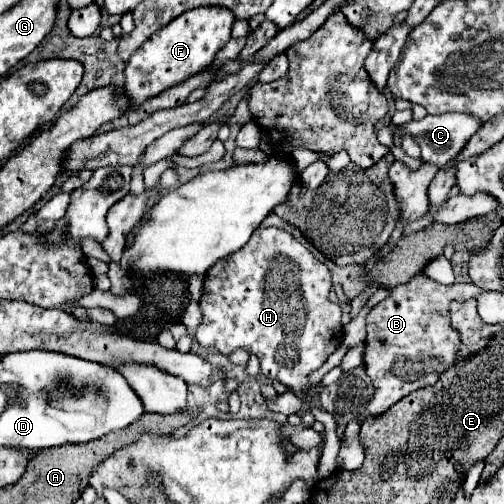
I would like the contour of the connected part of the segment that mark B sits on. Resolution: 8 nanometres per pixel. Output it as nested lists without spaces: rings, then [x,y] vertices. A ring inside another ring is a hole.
[[[426,275],[414,277],[410,283],[396,285],[388,291],[388,297],[366,317],[368,337],[364,367],[376,389],[366,413],[372,417],[384,413],[412,391],[434,385],[440,373],[456,365],[462,341],[460,333],[450,325],[450,303],[478,295],[478,287],[474,283],[440,285]]]

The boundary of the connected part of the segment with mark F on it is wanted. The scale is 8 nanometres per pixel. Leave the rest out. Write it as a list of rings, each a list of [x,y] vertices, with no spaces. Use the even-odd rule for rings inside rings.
[[[200,7],[172,19],[166,27],[156,31],[126,63],[124,69],[126,99],[134,105],[134,109],[138,109],[146,99],[152,99],[162,91],[204,71],[214,61],[216,53],[230,41],[232,23],[234,23],[232,11],[224,7]]]

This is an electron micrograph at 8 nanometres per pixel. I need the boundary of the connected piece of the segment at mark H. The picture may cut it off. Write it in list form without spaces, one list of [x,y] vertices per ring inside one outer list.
[[[258,227],[256,233],[252,235],[252,241],[248,241],[248,245],[244,245],[244,249],[240,249],[240,253],[234,253],[232,257],[226,257],[224,261],[218,261],[212,269],[208,269],[208,273],[204,275],[204,289],[202,289],[202,297],[200,297],[200,309],[202,309],[202,321],[194,333],[196,341],[204,347],[204,349],[216,349],[222,355],[230,355],[236,349],[244,349],[248,355],[256,355],[262,367],[264,377],[268,377],[270,381],[280,381],[282,385],[286,385],[288,389],[294,391],[308,391],[308,375],[312,371],[316,371],[318,367],[322,367],[326,363],[326,359],[330,357],[330,353],[336,351],[336,347],[342,343],[342,310],[340,305],[330,301],[330,289],[332,289],[332,277],[330,271],[324,263],[320,263],[300,241],[296,241],[288,231],[278,229],[278,227]]]

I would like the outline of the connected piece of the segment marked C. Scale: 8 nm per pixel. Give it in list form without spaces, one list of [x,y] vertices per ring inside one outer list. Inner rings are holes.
[[[444,113],[444,115],[426,115],[420,121],[412,119],[410,123],[404,125],[392,125],[392,135],[400,139],[412,135],[416,143],[422,147],[422,161],[442,169],[454,161],[456,153],[460,153],[460,149],[464,147],[464,141],[468,141],[468,137],[472,137],[472,133],[476,133],[478,127],[480,121],[476,121],[476,117],[468,117],[464,113]]]

